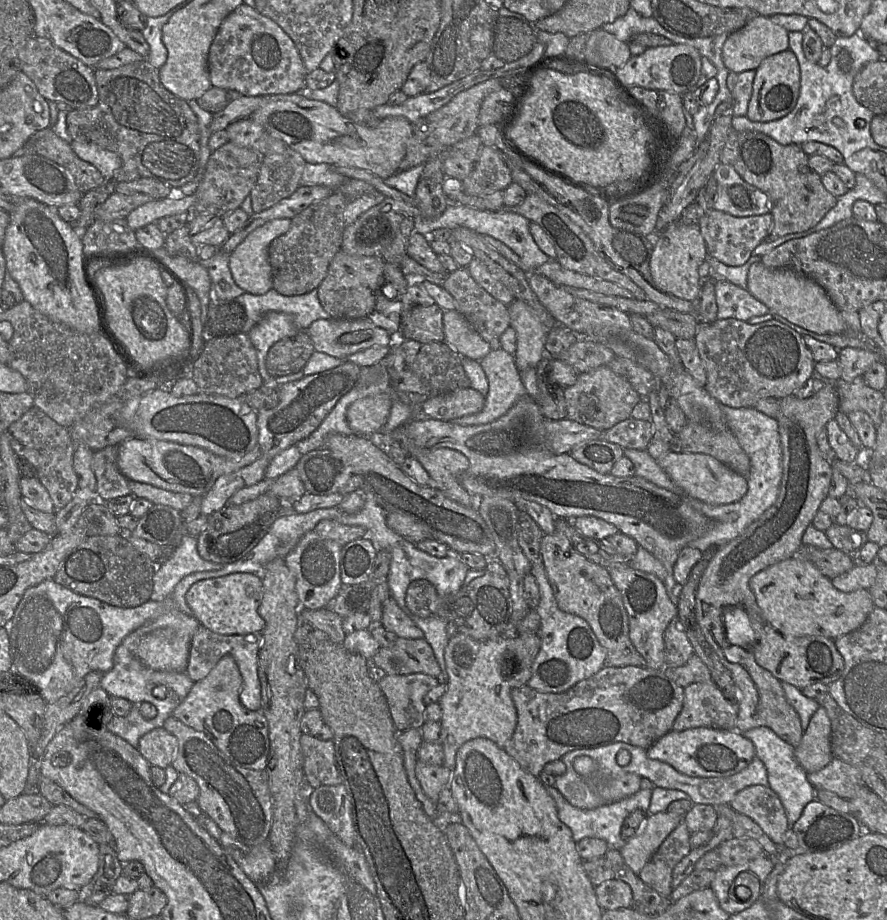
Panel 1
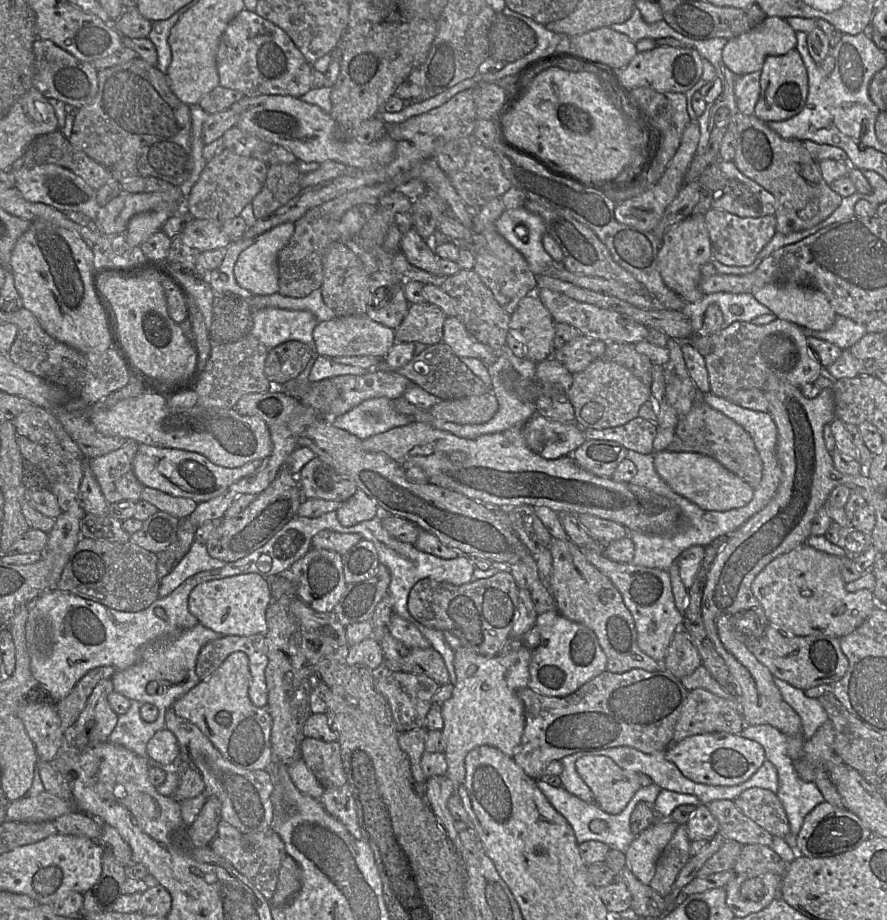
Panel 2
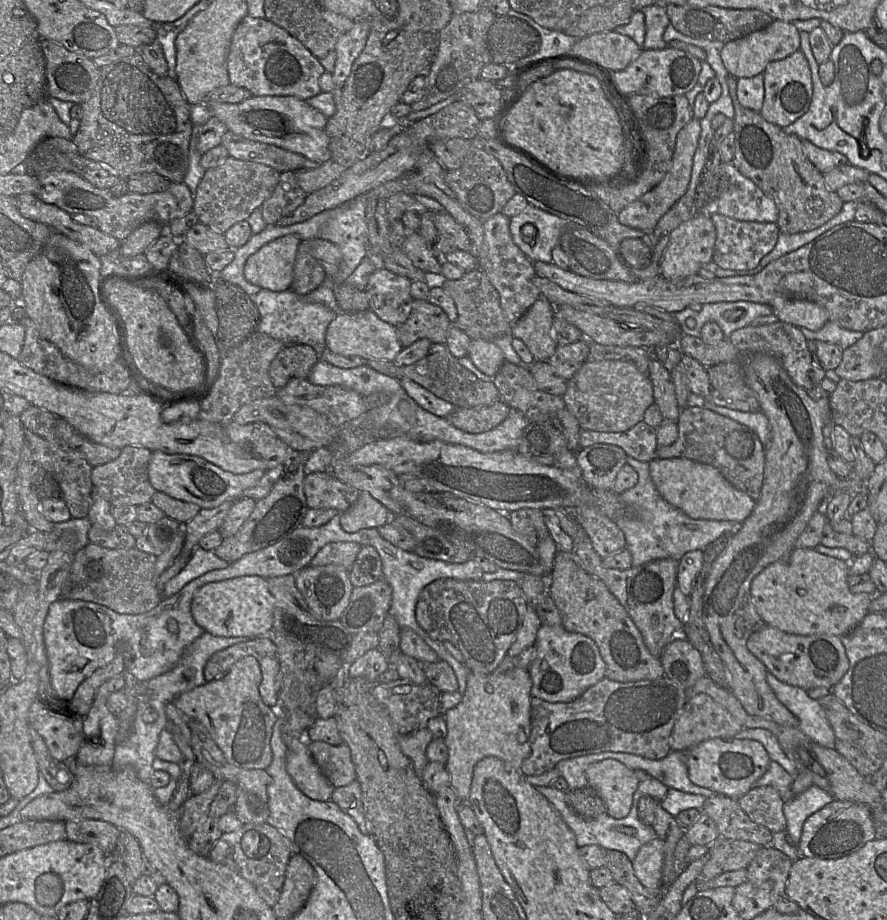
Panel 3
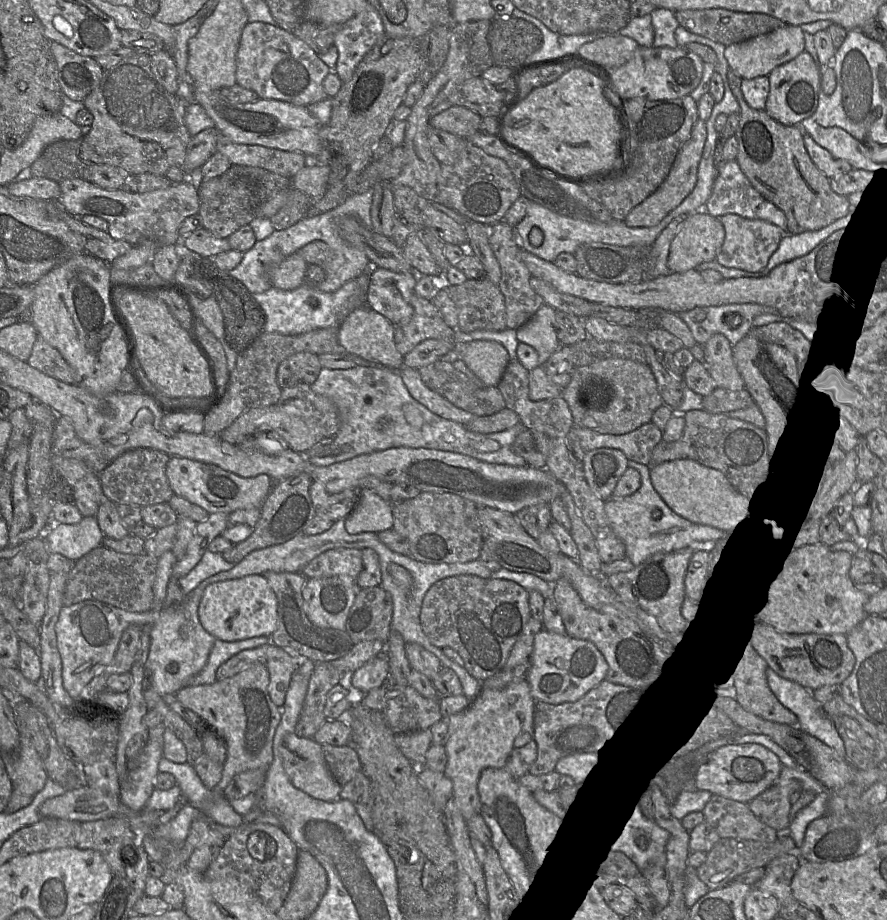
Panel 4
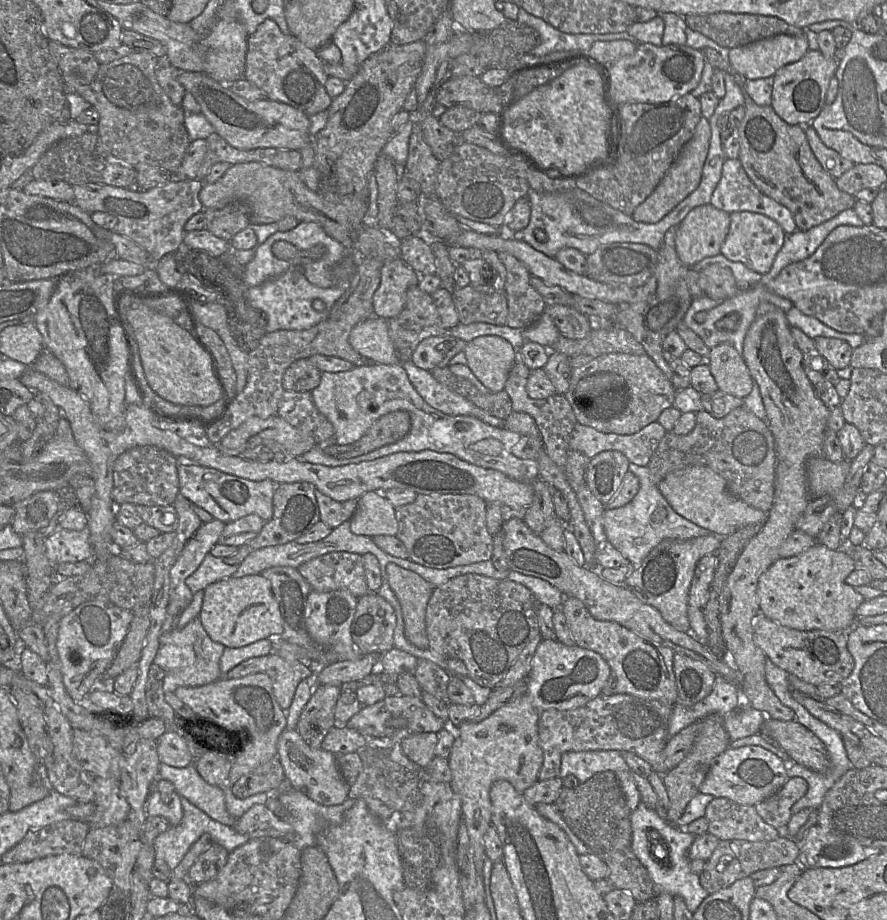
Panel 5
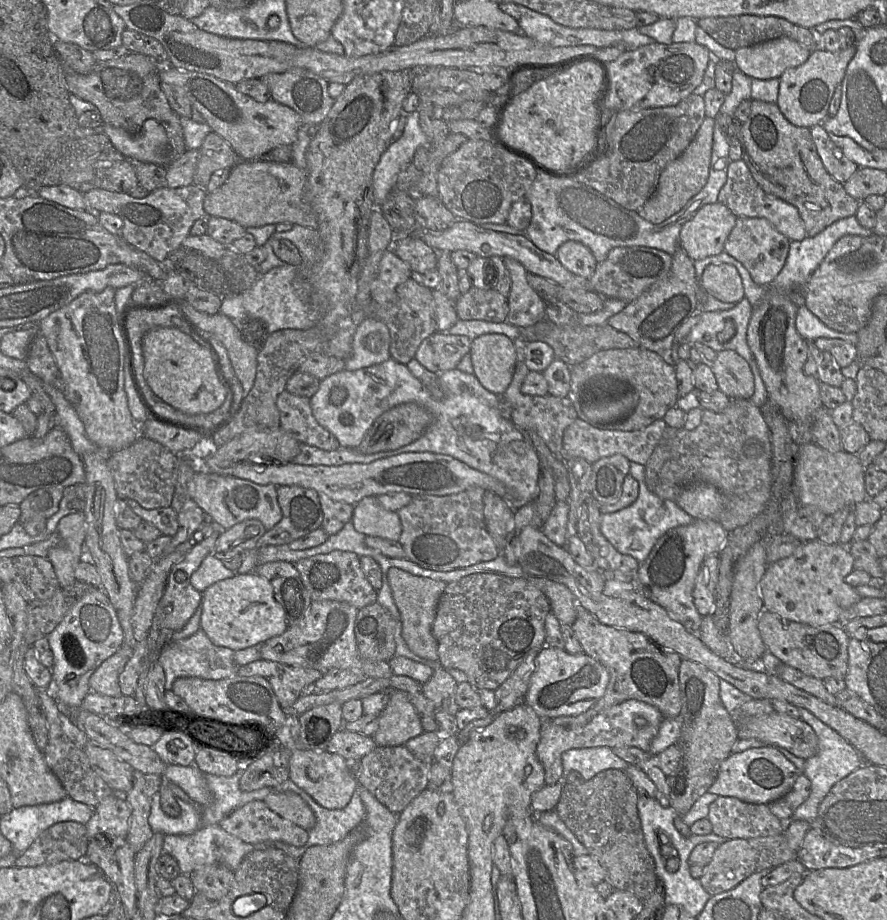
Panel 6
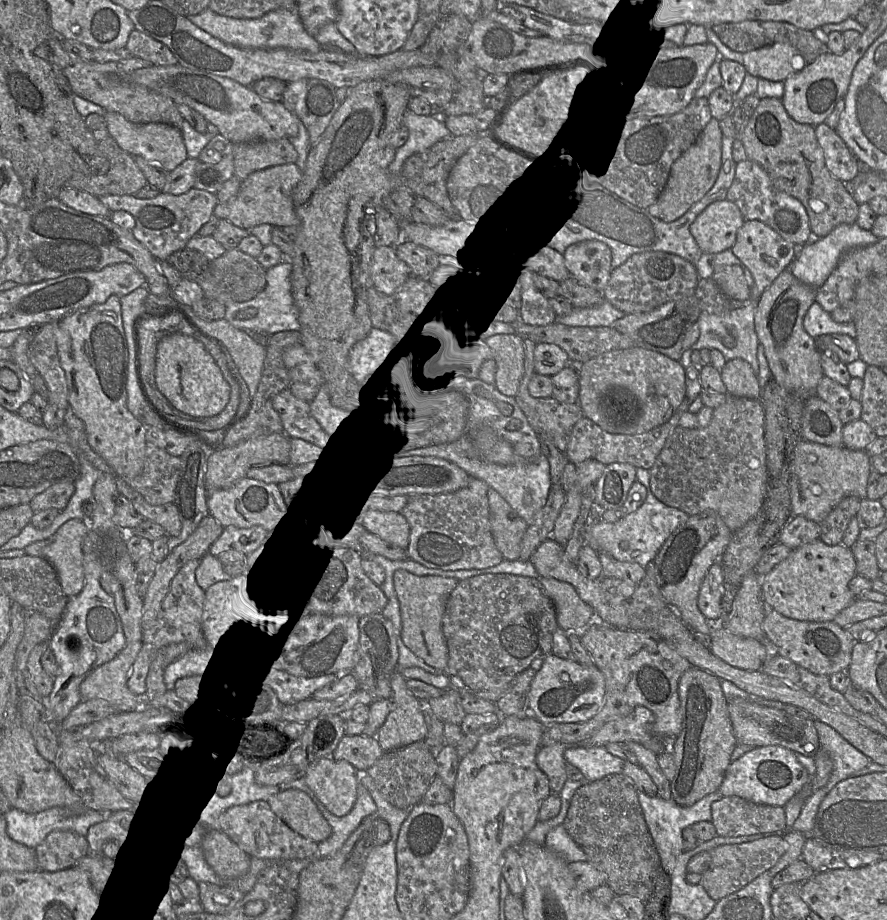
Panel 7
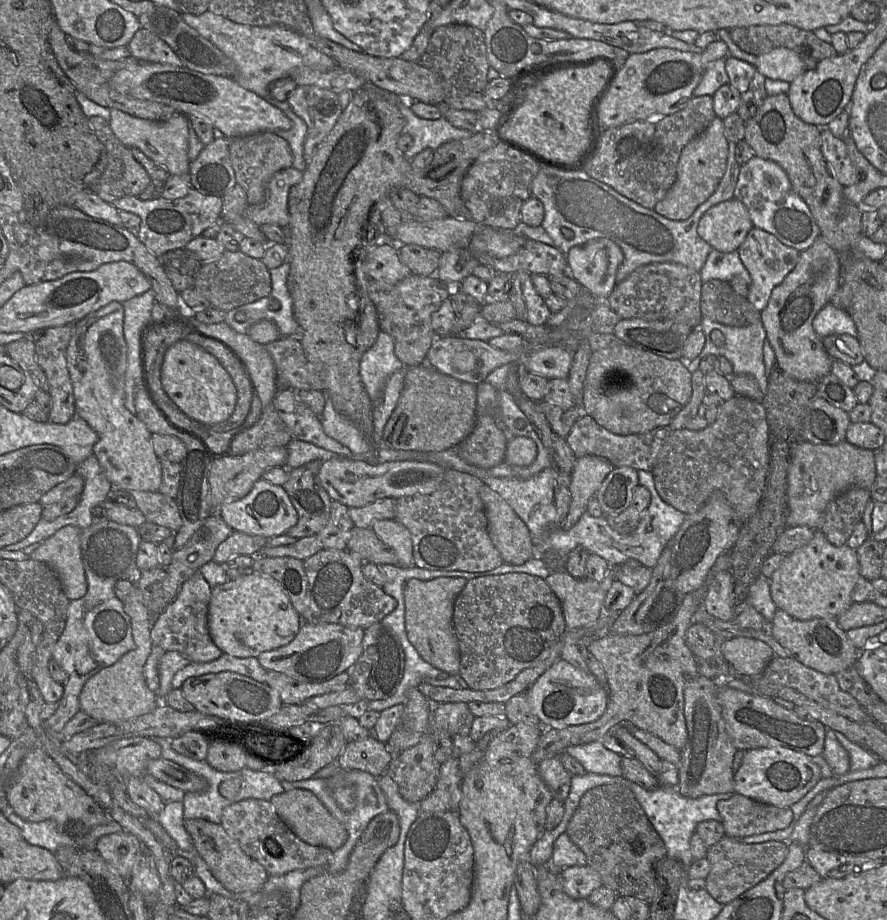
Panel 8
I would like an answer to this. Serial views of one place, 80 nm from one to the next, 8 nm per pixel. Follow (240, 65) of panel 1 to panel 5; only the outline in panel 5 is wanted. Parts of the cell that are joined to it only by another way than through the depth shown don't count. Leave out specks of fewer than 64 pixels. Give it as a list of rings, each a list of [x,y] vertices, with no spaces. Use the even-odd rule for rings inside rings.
[[[270,18],[248,35],[244,78],[263,90],[268,99],[293,106],[307,116],[328,111],[332,103],[325,89],[329,76],[323,65],[315,50],[294,35],[282,33],[278,24]]]

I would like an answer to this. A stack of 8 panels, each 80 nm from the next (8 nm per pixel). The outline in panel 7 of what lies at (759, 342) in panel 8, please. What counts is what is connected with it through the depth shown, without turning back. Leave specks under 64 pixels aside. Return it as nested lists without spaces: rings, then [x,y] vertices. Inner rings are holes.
[[[749,299],[742,302],[744,303],[742,307],[727,311],[721,315],[710,314],[706,311],[702,311],[698,319],[700,335],[697,342],[692,346],[692,349],[699,350],[699,352],[701,349],[718,350],[723,354],[726,361],[735,358],[743,359],[750,364],[757,377],[759,370],[757,349],[760,344],[754,325],[757,303],[753,303]],[[727,334],[731,334],[735,339],[735,345],[732,348],[728,348],[722,343],[722,339]]]

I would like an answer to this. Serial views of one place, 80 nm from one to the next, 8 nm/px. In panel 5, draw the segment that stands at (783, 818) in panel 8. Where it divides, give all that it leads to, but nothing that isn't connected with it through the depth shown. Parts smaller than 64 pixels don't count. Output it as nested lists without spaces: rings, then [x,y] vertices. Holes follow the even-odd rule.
[[[714,798],[708,803],[704,817],[708,822],[707,832],[721,840],[771,841],[779,837],[778,829],[766,823],[757,813],[755,805],[740,804],[728,798]]]

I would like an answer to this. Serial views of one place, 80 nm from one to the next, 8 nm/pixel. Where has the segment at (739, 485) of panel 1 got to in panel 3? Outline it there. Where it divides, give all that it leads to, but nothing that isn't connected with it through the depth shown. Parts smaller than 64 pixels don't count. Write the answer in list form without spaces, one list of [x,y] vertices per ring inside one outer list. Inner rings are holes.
[[[653,458],[649,462],[649,471],[660,495],[693,519],[727,520],[741,524],[756,505],[754,499],[734,487],[718,469],[709,464],[688,458]]]

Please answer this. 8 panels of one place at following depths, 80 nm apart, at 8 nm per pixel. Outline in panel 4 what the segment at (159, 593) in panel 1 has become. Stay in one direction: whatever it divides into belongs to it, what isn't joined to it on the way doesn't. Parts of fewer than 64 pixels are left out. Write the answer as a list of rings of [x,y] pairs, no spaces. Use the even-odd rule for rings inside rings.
[[[207,550],[200,562],[184,577],[178,580],[185,595],[194,590],[202,581],[222,571],[232,569],[234,564],[227,562],[221,554]]]

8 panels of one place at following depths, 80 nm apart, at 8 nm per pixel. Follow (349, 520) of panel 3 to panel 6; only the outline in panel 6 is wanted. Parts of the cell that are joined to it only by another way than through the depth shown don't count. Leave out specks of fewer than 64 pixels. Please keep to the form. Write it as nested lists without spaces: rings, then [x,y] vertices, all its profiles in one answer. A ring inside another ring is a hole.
[[[374,496],[363,498],[354,506],[351,522],[365,536],[399,541],[402,533],[398,513],[383,508]]]

